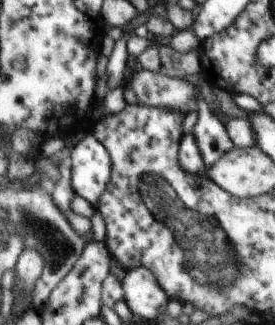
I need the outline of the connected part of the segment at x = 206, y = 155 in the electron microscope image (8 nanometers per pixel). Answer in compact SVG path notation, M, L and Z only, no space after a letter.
M195 87L197 107L197 119L192 127L196 147L200 152L205 168L209 168L219 160L222 154L230 151L235 145L230 141L226 128L218 121L218 118L208 109L206 102Z

